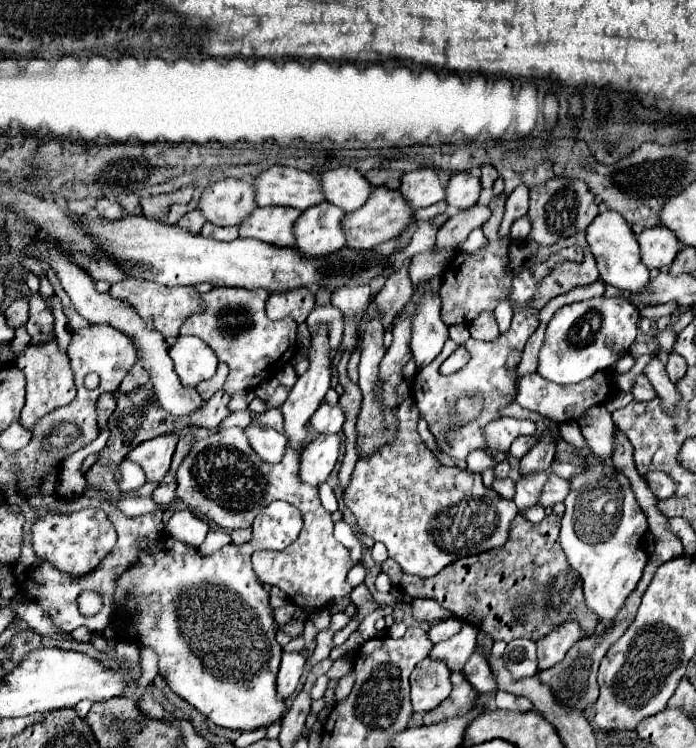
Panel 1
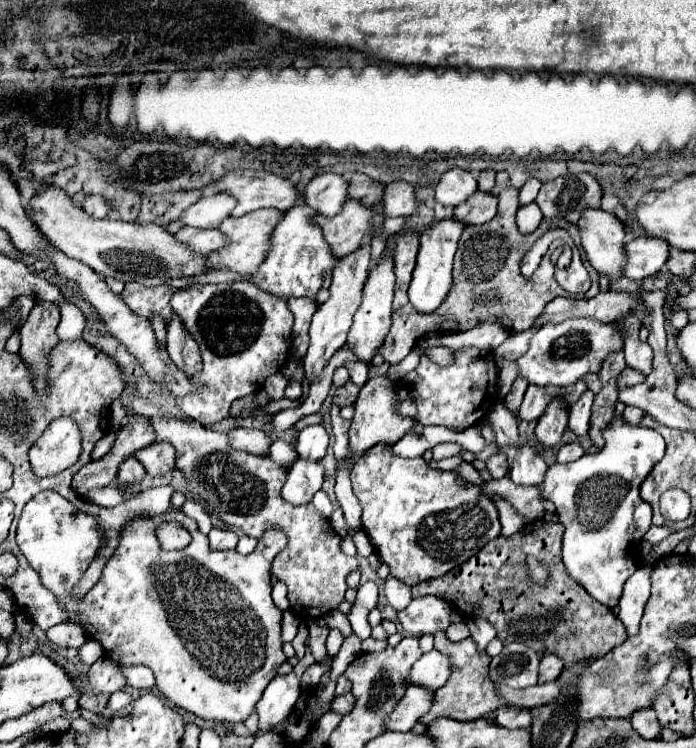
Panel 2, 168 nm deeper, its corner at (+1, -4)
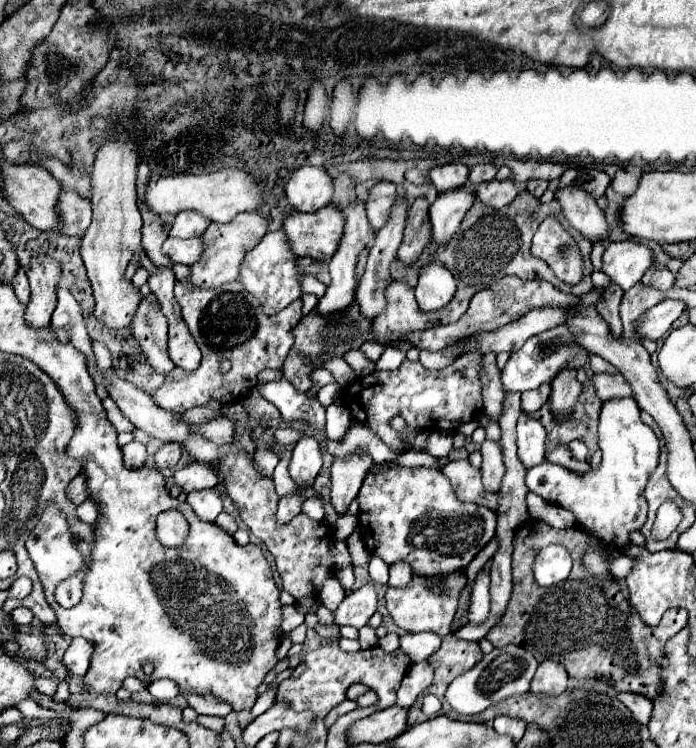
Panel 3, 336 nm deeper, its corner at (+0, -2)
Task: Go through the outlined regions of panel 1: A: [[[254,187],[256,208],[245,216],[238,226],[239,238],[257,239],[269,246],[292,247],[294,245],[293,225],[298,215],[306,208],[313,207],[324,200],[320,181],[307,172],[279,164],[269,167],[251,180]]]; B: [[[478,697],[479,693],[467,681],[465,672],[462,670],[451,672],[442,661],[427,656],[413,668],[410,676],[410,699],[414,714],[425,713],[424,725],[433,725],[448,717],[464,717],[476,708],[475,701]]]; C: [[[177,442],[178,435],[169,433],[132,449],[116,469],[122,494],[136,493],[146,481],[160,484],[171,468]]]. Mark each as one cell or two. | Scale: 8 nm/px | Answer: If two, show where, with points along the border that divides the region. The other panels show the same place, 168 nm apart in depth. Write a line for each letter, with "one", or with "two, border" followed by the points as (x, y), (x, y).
A: two, border (256, 207), (284, 205), (301, 211)
B: two, border (451, 672), (449, 675), (451, 690), (448, 696), (425, 713)
C: two, border (127, 458), (141, 468), (148, 480)

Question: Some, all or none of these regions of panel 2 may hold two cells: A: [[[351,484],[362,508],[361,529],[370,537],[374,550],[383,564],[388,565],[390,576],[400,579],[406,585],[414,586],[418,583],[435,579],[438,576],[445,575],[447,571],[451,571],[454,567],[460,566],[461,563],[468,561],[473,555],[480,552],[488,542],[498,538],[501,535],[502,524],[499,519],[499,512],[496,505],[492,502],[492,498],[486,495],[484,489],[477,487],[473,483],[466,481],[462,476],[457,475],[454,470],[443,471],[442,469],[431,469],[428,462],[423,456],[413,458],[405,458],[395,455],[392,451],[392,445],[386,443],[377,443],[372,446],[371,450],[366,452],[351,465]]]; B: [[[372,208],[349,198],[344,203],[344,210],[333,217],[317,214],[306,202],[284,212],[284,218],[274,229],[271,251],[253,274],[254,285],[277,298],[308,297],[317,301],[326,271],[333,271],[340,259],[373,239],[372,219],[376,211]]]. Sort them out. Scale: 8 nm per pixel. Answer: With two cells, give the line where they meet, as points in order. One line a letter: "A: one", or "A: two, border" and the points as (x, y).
A: one
B: two, border (317, 214), (315, 221), (323, 233), (323, 237), (330, 247), (332, 254), (338, 260)

